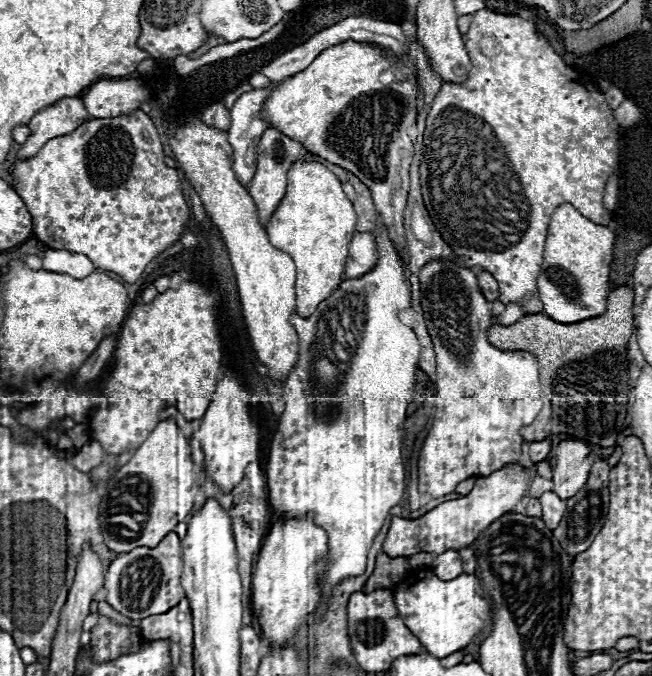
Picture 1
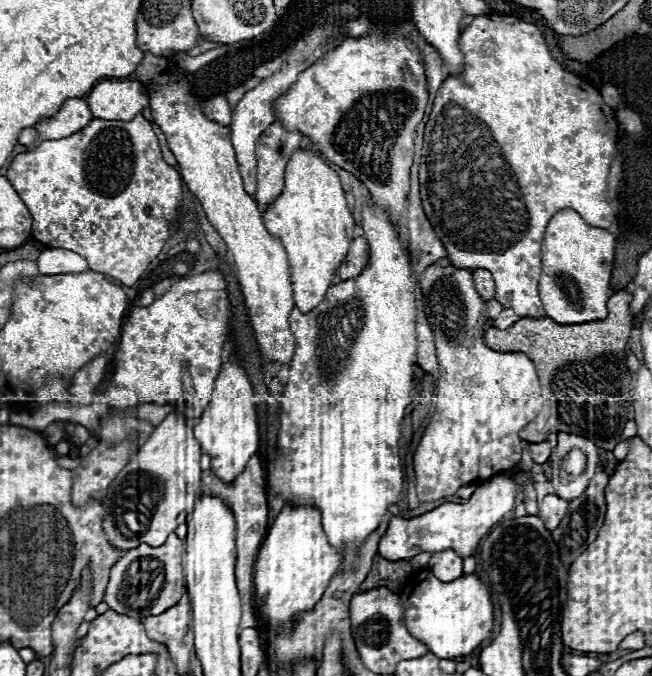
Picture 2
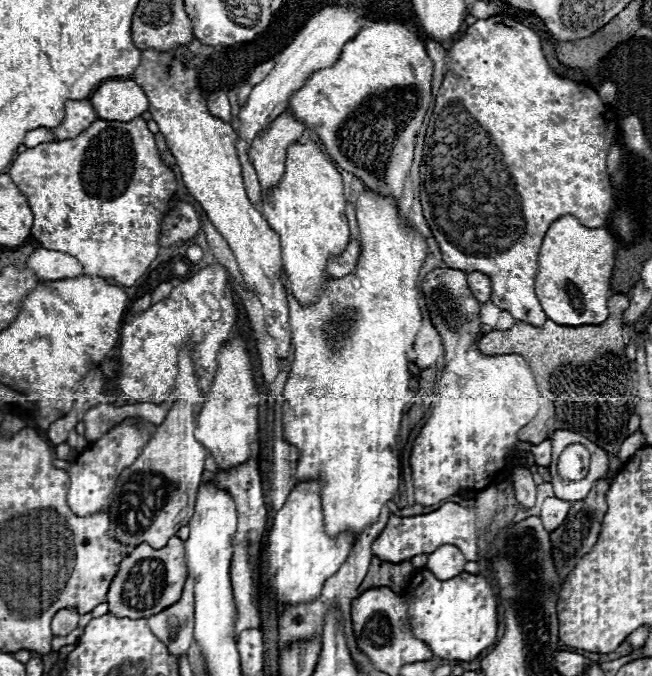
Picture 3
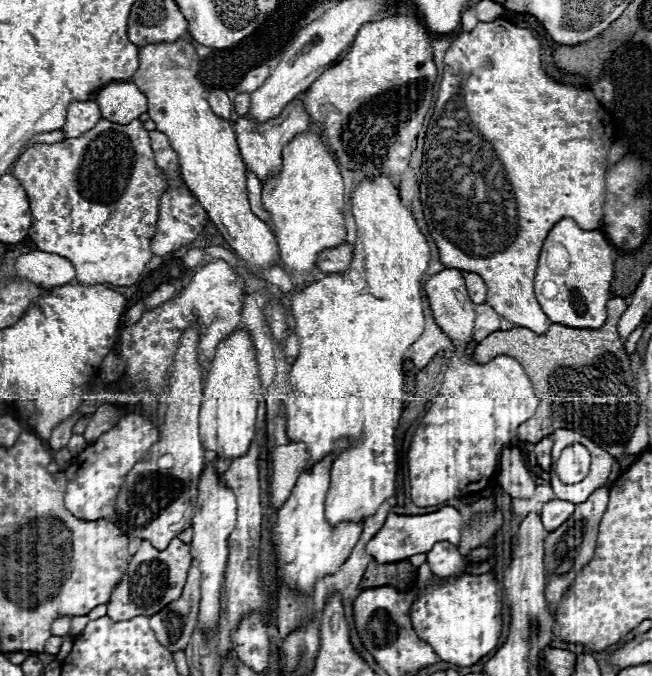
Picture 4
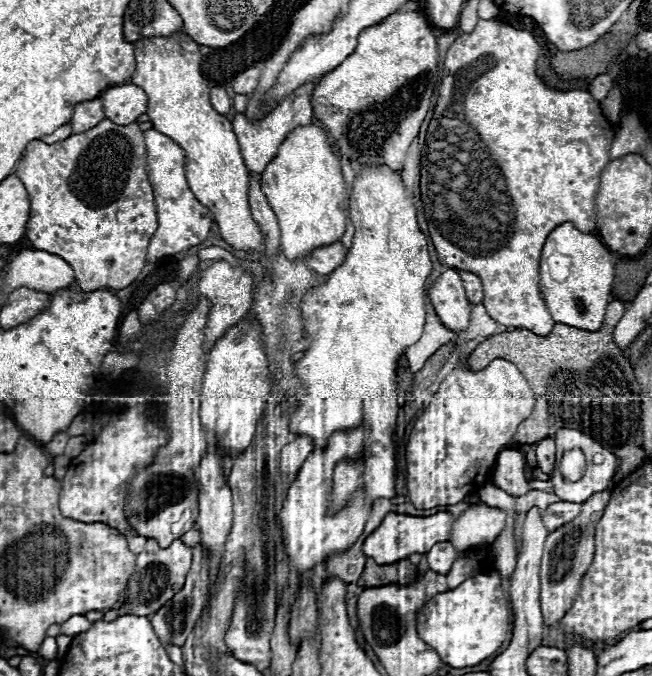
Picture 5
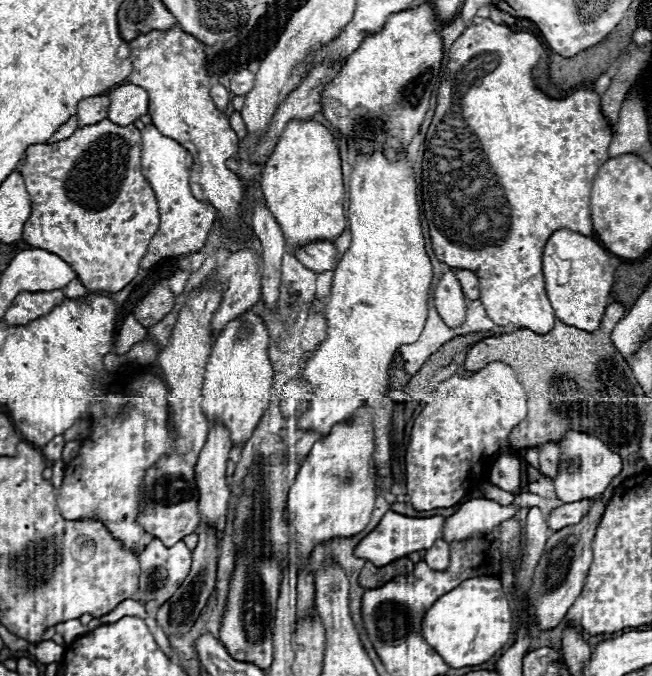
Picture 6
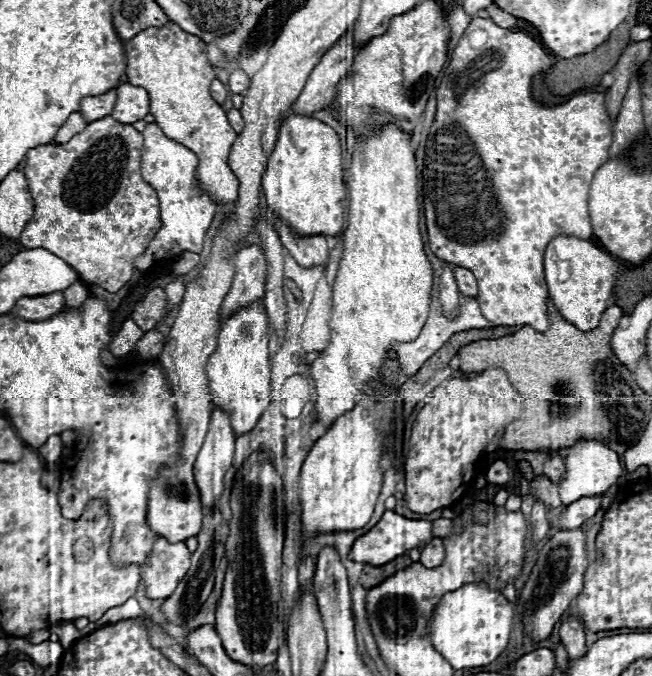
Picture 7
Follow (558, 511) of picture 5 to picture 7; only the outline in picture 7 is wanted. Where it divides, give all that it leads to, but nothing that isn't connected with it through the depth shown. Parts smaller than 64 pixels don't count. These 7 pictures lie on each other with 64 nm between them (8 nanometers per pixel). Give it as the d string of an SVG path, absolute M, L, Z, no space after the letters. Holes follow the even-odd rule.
M592 496L592 498L580 498L576 502L572 502L570 506L566 506L556 522L552 526L562 528L562 530L570 530L570 528L580 528L588 518L592 518L596 512L600 510L600 496Z

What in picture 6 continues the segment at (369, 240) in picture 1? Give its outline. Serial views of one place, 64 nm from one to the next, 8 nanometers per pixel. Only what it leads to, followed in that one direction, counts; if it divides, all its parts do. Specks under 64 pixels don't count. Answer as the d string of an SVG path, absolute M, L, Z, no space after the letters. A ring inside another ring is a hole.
M312 242L296 250L296 258L314 272L328 272L336 266L336 246L332 242Z

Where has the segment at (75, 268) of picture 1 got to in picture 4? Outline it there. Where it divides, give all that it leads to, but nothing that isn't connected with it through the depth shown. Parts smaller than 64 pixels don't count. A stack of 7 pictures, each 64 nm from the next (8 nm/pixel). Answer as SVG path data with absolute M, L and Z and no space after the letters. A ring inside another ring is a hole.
M42 250L22 254L16 260L14 274L18 278L28 278L30 282L36 282L36 286L46 290L52 286L60 286L64 282L72 282L76 278L74 264L68 258Z

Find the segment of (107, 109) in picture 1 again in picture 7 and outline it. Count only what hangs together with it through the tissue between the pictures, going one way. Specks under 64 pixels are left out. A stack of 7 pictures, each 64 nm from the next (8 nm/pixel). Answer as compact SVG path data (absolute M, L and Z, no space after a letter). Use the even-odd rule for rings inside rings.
M132 84L118 86L116 106L110 114L114 120L118 120L120 124L134 124L142 120L148 112L150 112L150 100L144 88L138 88Z

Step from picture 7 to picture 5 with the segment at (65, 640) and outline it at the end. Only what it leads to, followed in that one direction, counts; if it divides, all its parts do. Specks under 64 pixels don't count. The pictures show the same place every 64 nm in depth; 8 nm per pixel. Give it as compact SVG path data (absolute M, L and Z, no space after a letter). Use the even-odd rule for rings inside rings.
M72 616L70 620L64 622L62 632L64 632L66 636L76 636L76 634L88 630L88 626L90 626L90 622L86 620L86 616Z

